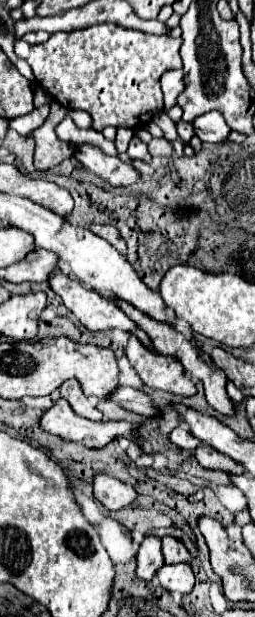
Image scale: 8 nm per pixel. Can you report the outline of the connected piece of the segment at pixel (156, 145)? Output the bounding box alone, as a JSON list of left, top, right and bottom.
[148,139,172,157]

